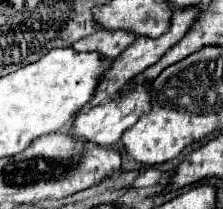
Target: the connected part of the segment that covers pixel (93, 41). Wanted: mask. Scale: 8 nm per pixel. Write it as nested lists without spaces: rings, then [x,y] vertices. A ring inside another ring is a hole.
[[[103,29],[95,31],[89,37],[79,39],[77,43],[73,43],[75,51],[99,51],[105,59],[117,59],[127,45],[131,45],[137,37],[133,37],[133,33],[105,33]]]

